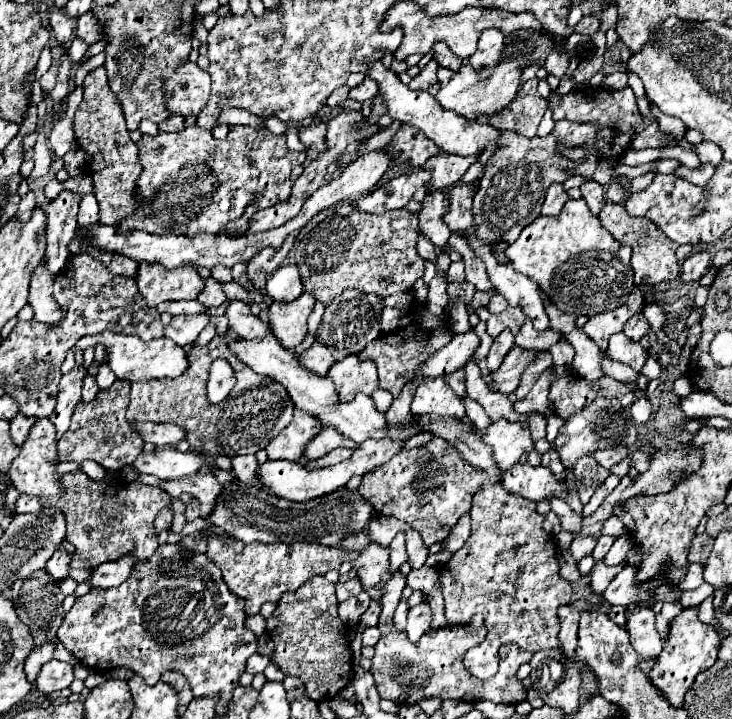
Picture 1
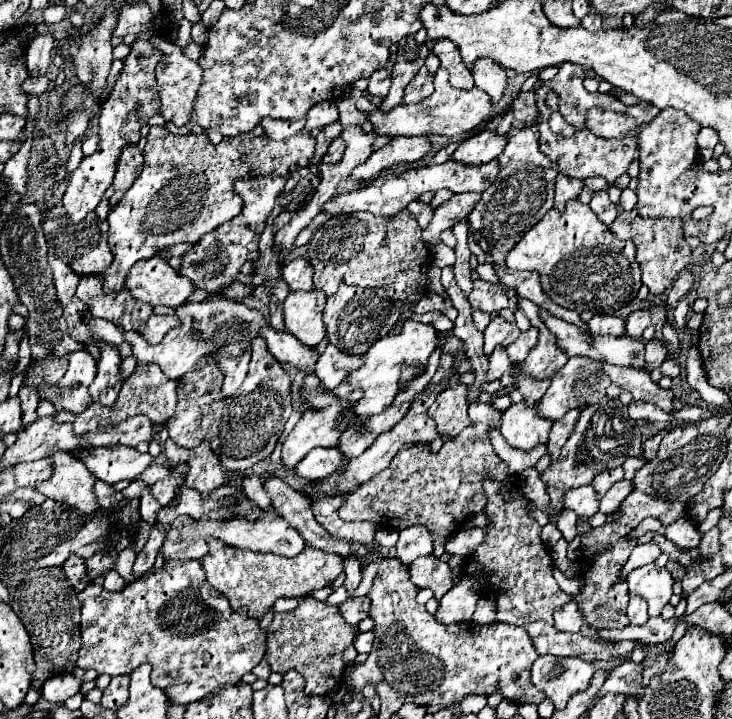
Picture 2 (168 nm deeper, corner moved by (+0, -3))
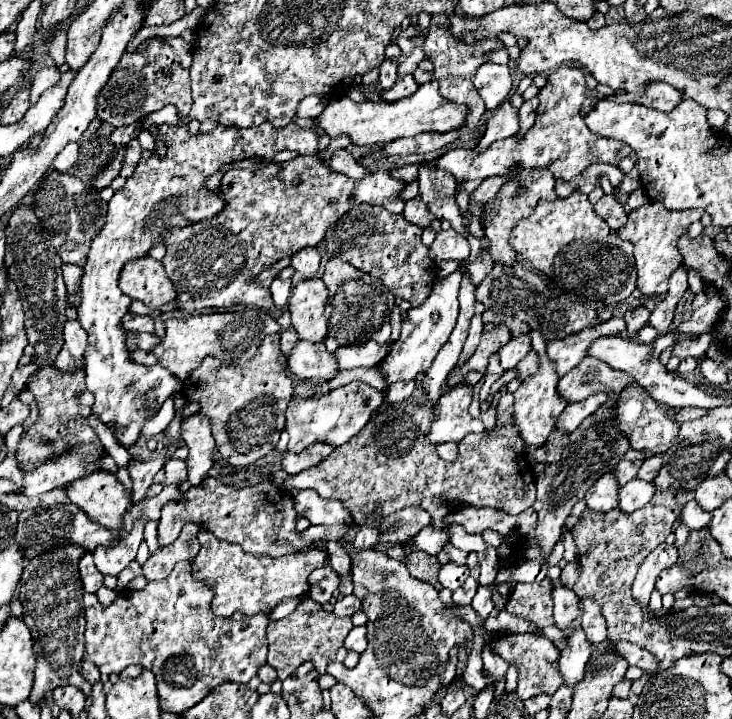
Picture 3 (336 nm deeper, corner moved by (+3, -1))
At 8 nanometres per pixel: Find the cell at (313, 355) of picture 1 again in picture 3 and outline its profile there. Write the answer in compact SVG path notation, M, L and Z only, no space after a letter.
M364 343L364 345L356 345L356 347L338 347L334 351L336 363L338 363L338 371L346 371L346 369L354 369L354 367L376 367L388 353L388 343L386 345L378 345L378 343Z

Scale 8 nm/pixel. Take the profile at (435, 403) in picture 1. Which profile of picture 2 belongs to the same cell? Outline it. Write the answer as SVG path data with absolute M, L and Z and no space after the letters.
M453 381L429 407L429 417L437 423L441 435L457 437L465 427L473 425L467 415L467 385Z

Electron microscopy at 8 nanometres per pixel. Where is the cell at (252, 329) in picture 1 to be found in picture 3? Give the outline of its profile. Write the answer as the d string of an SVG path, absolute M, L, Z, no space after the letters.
M298 341L290 355L286 357L288 371L298 379L312 379L318 377L322 381L336 375L336 359L332 353L326 351L324 343L312 343L312 341Z

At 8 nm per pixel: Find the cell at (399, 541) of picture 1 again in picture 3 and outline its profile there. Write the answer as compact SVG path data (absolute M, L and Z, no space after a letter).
M424 527L420 529L414 537L410 537L402 547L418 547L420 551L426 551L428 555L436 555L442 551L442 547L448 543L448 533L446 529L436 531L434 527Z

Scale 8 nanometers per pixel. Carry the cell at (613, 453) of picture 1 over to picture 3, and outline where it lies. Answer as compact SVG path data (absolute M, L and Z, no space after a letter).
M652 455L648 459L644 459L644 463L638 469L638 477L644 481L652 481L656 477L656 473L662 467L662 455Z

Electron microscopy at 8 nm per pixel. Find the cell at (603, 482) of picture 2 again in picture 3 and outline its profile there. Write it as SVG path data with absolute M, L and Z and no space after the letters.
M622 459L622 461L614 467L614 475L616 475L616 479L618 479L620 487L622 487L624 483L628 483L630 479L634 479L634 477L636 477L636 471L638 471L640 463L642 463L642 461L634 461L634 463L632 463L632 461Z

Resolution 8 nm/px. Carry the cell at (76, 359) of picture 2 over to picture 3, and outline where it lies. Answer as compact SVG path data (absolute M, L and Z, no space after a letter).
M66 321L64 325L64 347L54 361L58 371L82 371L84 369L84 355L88 349L86 331L80 327L78 321Z

